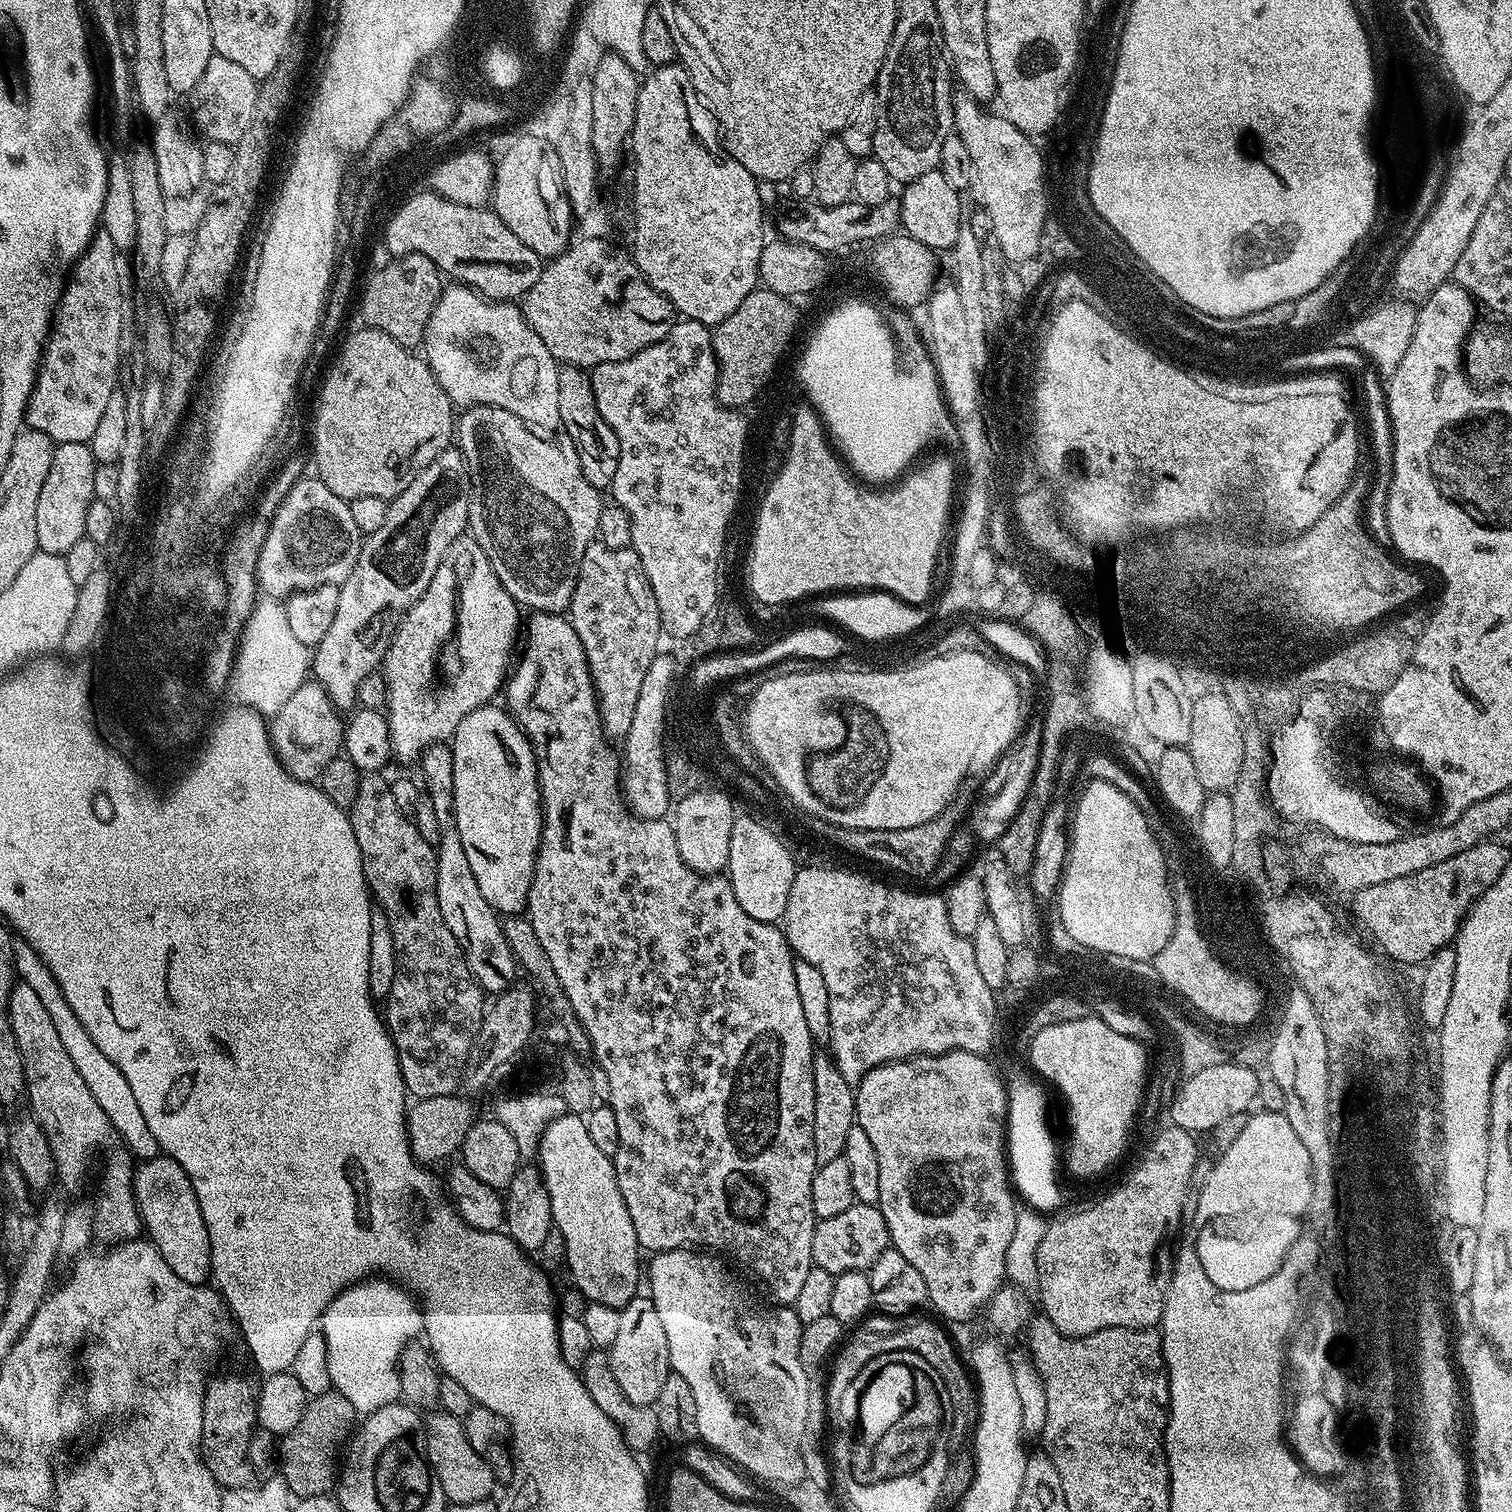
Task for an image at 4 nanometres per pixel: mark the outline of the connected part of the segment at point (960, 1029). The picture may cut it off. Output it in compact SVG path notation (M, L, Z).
M812 864L809 868L797 867L796 876L790 886L790 898L782 921L782 931L799 959L816 967L826 982L829 990L829 1034L830 1055L836 1061L842 1078L850 1085L857 1085L867 1072L883 1064L893 1064L895 1060L911 1060L914 1056L937 1056L943 1052L979 1052L987 1053L987 1048L994 1044L998 1027L998 1000L985 979L978 972L974 960L974 946L967 936L954 934L950 918L946 914L944 896L927 896L924 892L907 892L904 888L891 888L880 880L871 880L860 872L847 872L844 868L819 868Z

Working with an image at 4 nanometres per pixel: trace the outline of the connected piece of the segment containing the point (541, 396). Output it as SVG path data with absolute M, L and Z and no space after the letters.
M453 283L451 287L441 291L424 327L422 355L438 378L438 386L446 390L453 405L498 406L518 414L537 433L555 433L560 428L560 368L546 350L546 342L534 334L515 303L486 300L462 284Z

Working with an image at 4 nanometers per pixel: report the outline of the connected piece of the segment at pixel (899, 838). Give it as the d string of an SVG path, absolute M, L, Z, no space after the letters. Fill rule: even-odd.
M949 804L944 807L930 822L922 822L918 826L910 826L902 830L858 830L857 828L843 828L828 823L828 830L834 834L821 834L819 839L827 842L852 856L861 856L880 868L889 868L892 872L901 872L904 876L931 877L932 872L938 866L954 834L961 824L967 819L969 812L958 814Z

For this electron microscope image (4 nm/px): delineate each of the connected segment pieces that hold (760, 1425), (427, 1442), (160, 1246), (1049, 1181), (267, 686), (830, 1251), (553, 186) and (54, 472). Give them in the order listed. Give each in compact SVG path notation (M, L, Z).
M685 1246L675 1248L669 1252L658 1252L651 1257L652 1261L646 1264L646 1288L650 1293L654 1306L658 1310L662 1326L666 1329L666 1346L670 1346L671 1371L675 1375L686 1378L690 1386L690 1394L694 1394L696 1403L696 1435L709 1449L727 1458L733 1465L739 1466L745 1473L759 1478L761 1481L766 1478L775 1480L790 1480L799 1485L805 1479L804 1463L802 1462L802 1430L806 1426L806 1402L808 1401L808 1383L806 1374L802 1371L800 1361L800 1334L802 1325L795 1307L772 1306L767 1308L759 1304L738 1281L732 1277L732 1272L723 1264L725 1261L719 1255L709 1254L704 1250L693 1250Z
M443 1410L433 1411L429 1416L432 1417L429 1420L427 1417L422 1424L422 1439L428 1462L432 1465L436 1481L442 1486L445 1500L449 1505L485 1503L489 1499L488 1495L498 1488L485 1453L474 1450L474 1446L466 1442L464 1421L461 1417L452 1416Z
M163 1154L143 1161L139 1167L132 1174L132 1193L136 1195L136 1205L147 1239L151 1240L158 1254L162 1254L166 1266L170 1266L170 1270L182 1278L182 1282L204 1284L212 1275L212 1266L206 1266L210 1234L206 1234L206 1222L186 1170L182 1170L174 1158Z
M1016 1068L1006 1076L1005 1092L1008 1102L1006 1129L1006 1155L1009 1160L1010 1179L1017 1195L1036 1211L1052 1214L1065 1205L1066 1199L1057 1183L1056 1144L1048 1128L1046 1098L1039 1084L1031 1076Z
M276 598L257 599L249 620L240 631L231 680L227 691L237 705L253 708L260 716L271 718L310 676L310 650L290 631L283 603Z
M854 1203L835 1218L817 1220L812 1243L812 1263L838 1277L847 1272L867 1272L890 1246L886 1218L875 1204Z
M544 135L520 136L501 154L500 160L498 156L494 167L496 181L492 187L490 207L498 214L498 218L502 218L502 222L506 222L506 226L510 226L510 230L518 234L518 238L522 238L522 242L526 242L526 246L530 246L530 250L534 250L542 258L555 258L567 252L573 239L574 213L568 195L564 193L562 162L558 162L558 150L548 146Z
M66 442L56 445L54 458L50 458L50 470L46 482L42 482L42 494L38 494L38 549L46 554L65 557L74 543L85 537L86 510L90 510L94 494L94 470L97 462L88 444Z

